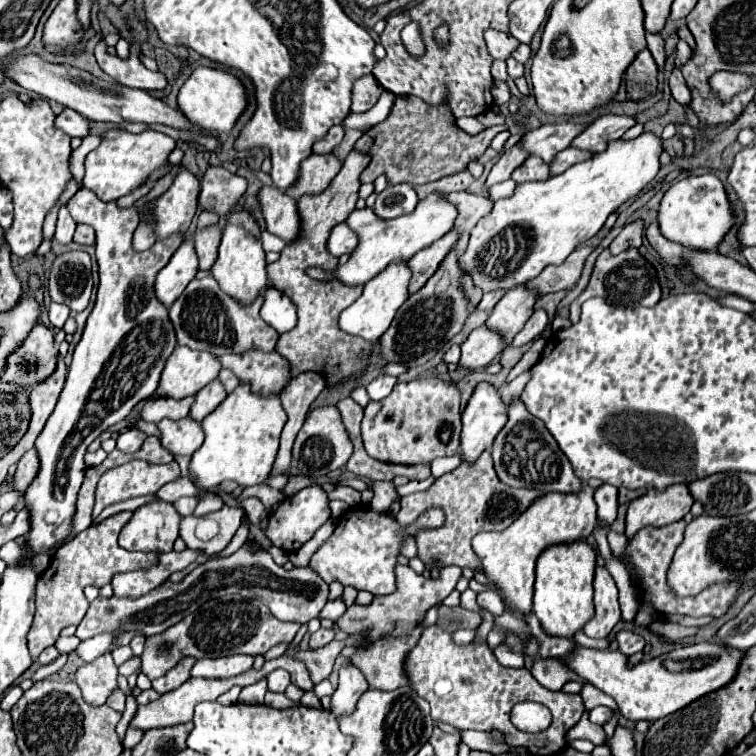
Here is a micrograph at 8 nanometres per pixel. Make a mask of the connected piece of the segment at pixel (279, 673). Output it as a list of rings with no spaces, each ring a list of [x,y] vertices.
[[[277,669],[267,677],[267,687],[273,693],[283,693],[285,687],[289,685],[289,673],[285,669]]]

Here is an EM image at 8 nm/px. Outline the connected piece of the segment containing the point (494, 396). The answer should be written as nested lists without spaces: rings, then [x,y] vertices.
[[[479,383],[461,421],[463,431],[459,453],[463,461],[475,463],[475,459],[493,445],[497,433],[507,423],[507,407],[503,405],[499,391],[489,383]]]

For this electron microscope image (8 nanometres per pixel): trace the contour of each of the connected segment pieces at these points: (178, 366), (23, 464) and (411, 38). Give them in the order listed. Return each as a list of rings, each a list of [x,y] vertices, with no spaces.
[[[175,347],[161,375],[157,393],[167,397],[189,397],[201,391],[207,383],[217,379],[221,363],[213,353],[193,351],[189,347]]]
[[[29,449],[17,463],[17,471],[13,475],[13,489],[15,491],[25,491],[29,487],[29,483],[33,481],[33,477],[37,475],[37,469],[39,469],[37,451]]]
[[[412,22],[405,26],[401,31],[401,41],[405,45],[405,49],[409,51],[409,55],[419,57],[425,53],[425,45],[423,45],[423,37],[421,37],[420,27],[417,23]]]

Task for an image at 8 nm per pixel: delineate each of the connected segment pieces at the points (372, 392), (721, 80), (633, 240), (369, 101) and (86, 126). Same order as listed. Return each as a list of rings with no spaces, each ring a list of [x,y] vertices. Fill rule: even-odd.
[[[381,375],[381,377],[377,377],[373,383],[367,385],[367,395],[369,395],[369,399],[371,399],[371,401],[381,401],[383,397],[387,397],[387,395],[391,393],[391,389],[393,389],[395,383],[397,383],[397,379],[391,377],[391,375]]]
[[[719,71],[711,77],[711,87],[723,97],[723,99],[731,99],[733,95],[741,93],[745,87],[749,85],[749,79],[745,75],[739,73],[727,73],[727,71]]]
[[[633,221],[633,223],[627,223],[623,227],[623,231],[613,239],[613,243],[609,245],[609,251],[611,255],[619,255],[621,251],[625,249],[639,249],[641,247],[641,233],[643,233],[643,223],[641,221]]]
[[[363,75],[361,79],[357,79],[357,83],[353,85],[353,99],[351,99],[351,111],[353,113],[365,113],[369,111],[379,95],[381,95],[381,85],[373,79],[373,75]]]
[[[65,109],[57,119],[55,119],[55,125],[57,127],[61,127],[67,135],[71,135],[71,137],[87,137],[89,135],[89,131],[91,131],[91,123],[85,119],[85,117],[81,117],[77,111],[73,111],[73,109]]]

